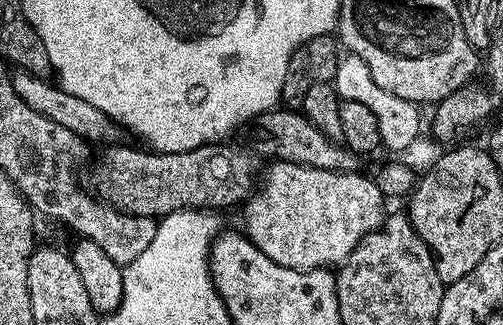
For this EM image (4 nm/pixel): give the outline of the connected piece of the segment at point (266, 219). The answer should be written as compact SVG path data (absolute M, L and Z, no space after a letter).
M280 161L270 162L268 166L269 168L266 171L264 168L263 174L260 176L259 189L254 190L253 194L249 196L244 204L243 210L245 210L246 227L244 227L244 230L249 238L252 239L253 244L263 253L267 253L267 257L271 257L271 261L275 261L287 269L299 269L300 271L310 271L316 267L329 269L334 265L344 263L345 259L359 245L359 241L363 241L363 237L367 237L370 233L377 230L387 218L387 210L385 211L387 196L379 190L376 182L370 176L368 179L367 176L361 175L362 173L358 173L357 171L328 171L327 169L315 169L314 167L300 167L294 163L283 163Z

